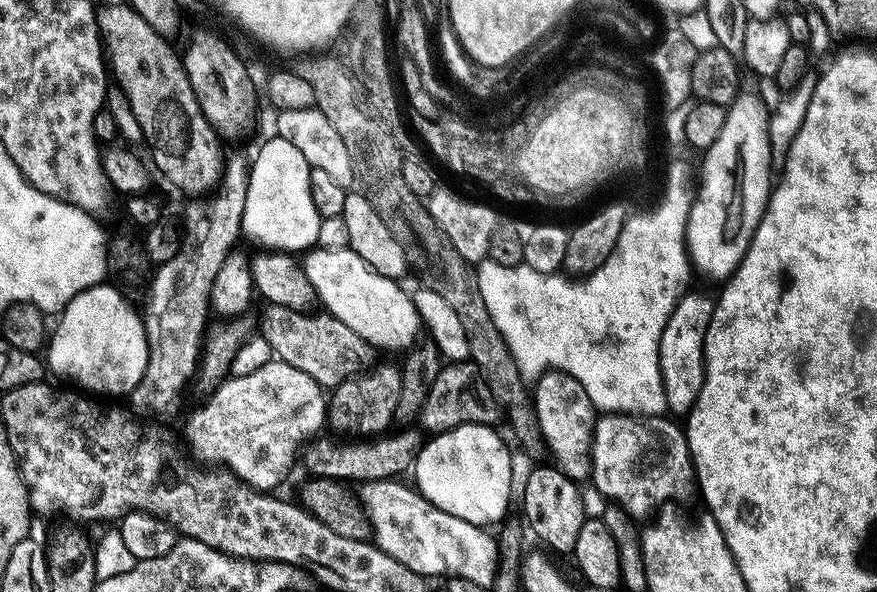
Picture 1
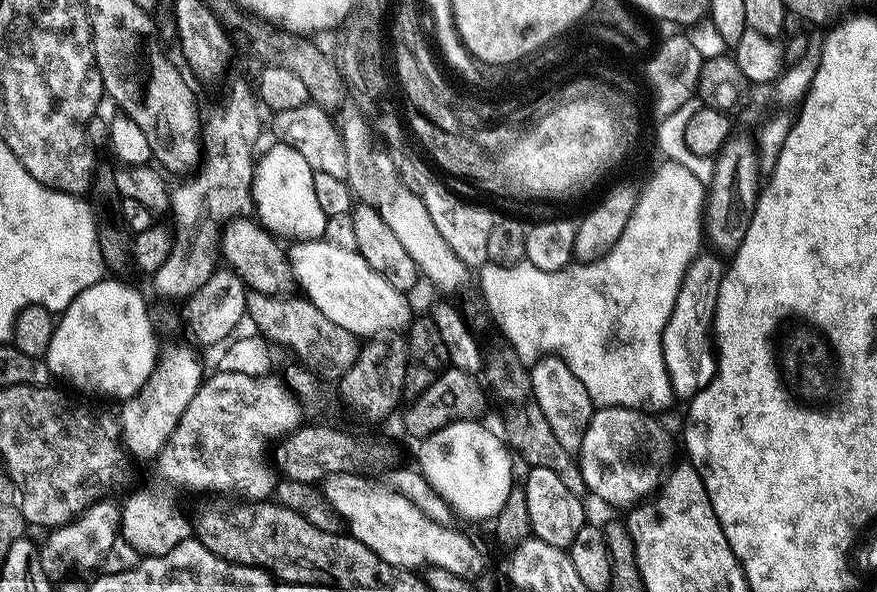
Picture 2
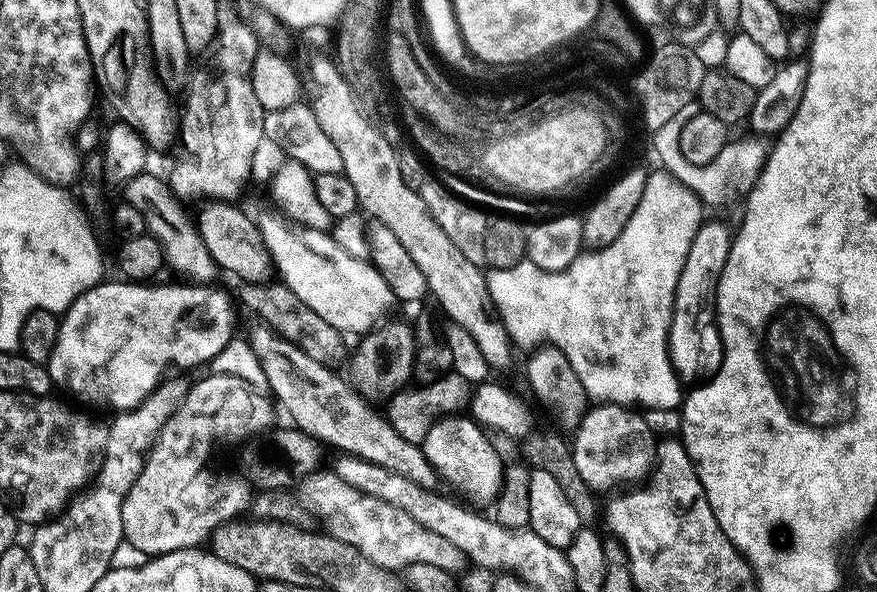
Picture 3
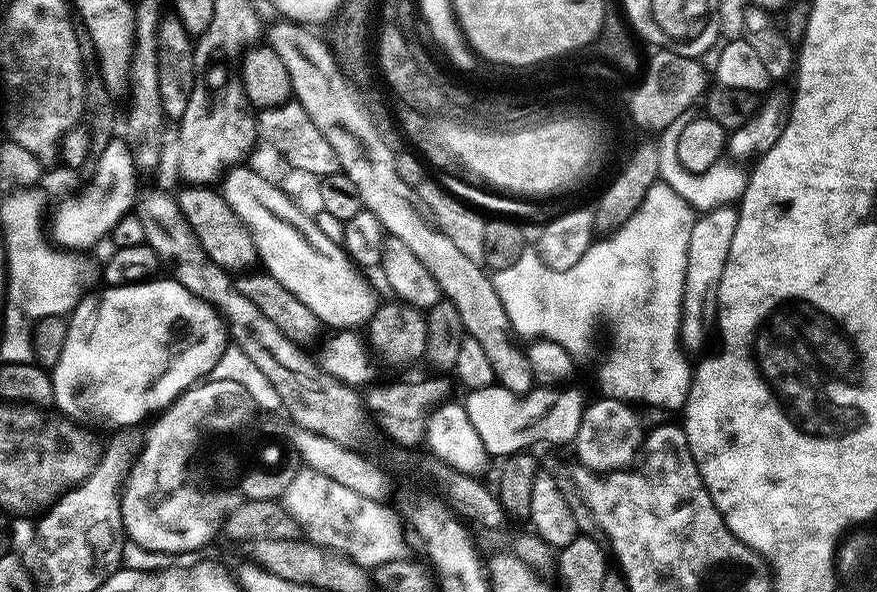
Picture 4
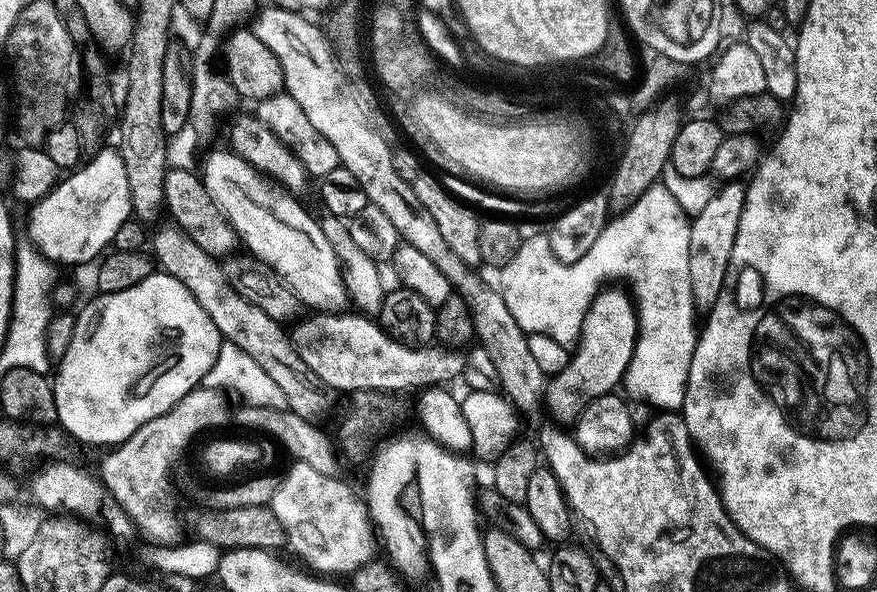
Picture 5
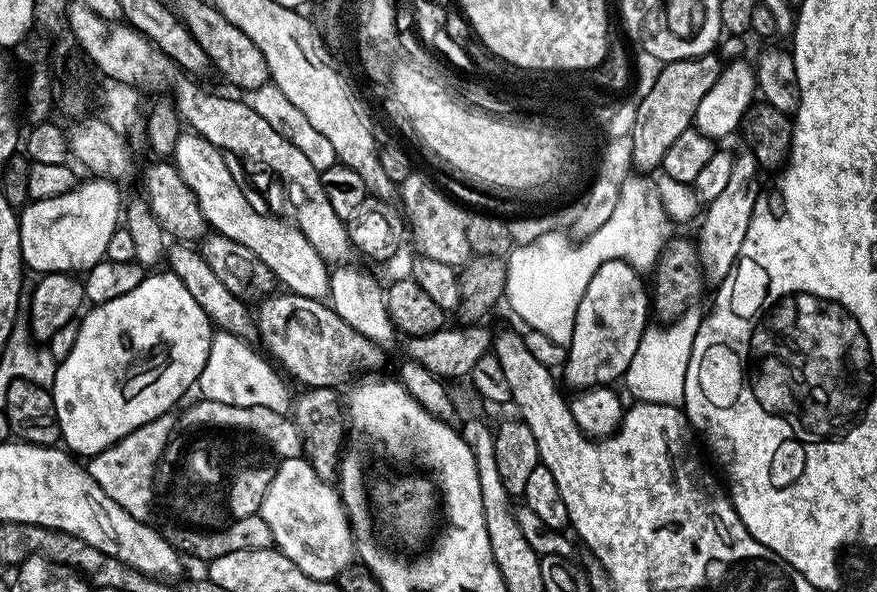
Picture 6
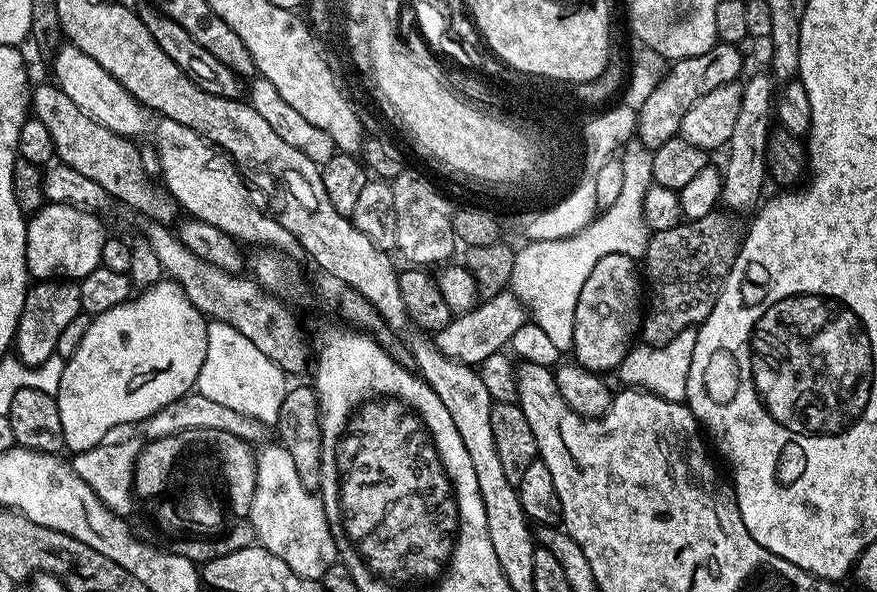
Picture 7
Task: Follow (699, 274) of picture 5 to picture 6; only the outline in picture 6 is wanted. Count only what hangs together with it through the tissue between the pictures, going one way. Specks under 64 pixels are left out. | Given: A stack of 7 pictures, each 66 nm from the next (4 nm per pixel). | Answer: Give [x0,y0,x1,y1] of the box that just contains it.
[695,150,762,285]

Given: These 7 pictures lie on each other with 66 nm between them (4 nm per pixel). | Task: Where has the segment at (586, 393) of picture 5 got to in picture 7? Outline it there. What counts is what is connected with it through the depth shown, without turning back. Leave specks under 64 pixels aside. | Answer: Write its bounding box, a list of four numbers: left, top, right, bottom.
[571,254,642,374]

